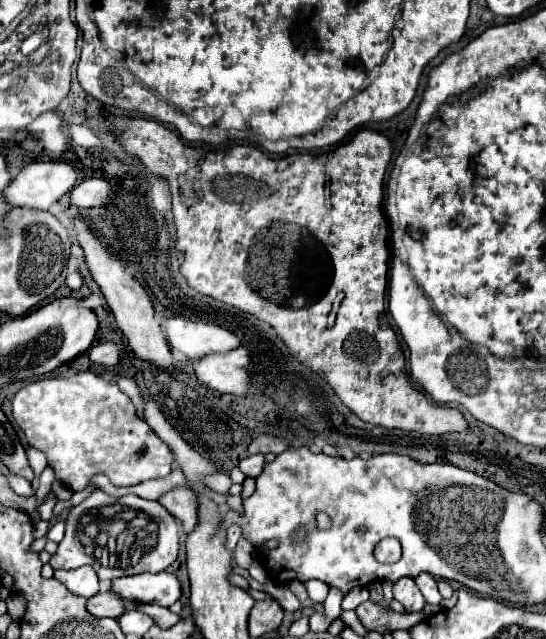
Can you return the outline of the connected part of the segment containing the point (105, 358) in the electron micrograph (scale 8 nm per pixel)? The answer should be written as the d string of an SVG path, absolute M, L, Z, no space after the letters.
M99 343L89 349L89 359L95 365L113 367L119 363L119 349L115 343Z

